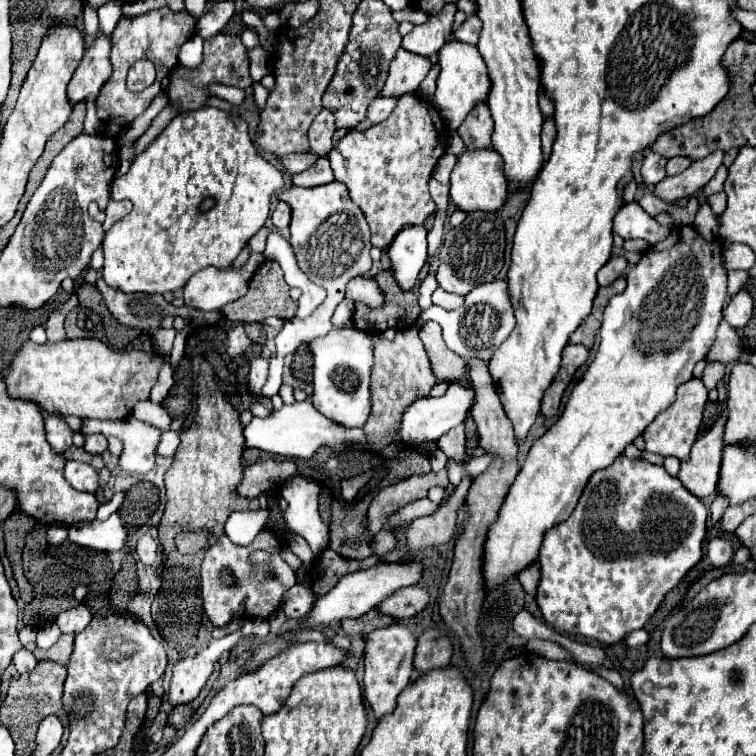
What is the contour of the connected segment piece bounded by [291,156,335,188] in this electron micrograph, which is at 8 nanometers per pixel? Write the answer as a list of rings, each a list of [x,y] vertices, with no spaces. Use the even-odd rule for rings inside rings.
[[[323,156],[323,158],[317,158],[317,162],[307,168],[303,174],[297,174],[297,176],[291,176],[293,184],[295,186],[305,186],[305,188],[313,188],[313,186],[323,186],[323,184],[329,184],[333,182],[333,170],[329,168],[329,160]]]

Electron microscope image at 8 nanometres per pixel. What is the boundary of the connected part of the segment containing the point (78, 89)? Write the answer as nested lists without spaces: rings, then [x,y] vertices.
[[[97,30],[93,46],[85,50],[85,56],[67,88],[67,96],[71,98],[73,104],[99,96],[101,86],[111,76],[109,54],[111,54],[111,38],[105,36],[101,30]]]

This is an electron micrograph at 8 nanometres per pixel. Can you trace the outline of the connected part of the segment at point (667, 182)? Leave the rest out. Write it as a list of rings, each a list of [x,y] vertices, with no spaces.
[[[715,150],[707,158],[693,162],[681,174],[665,178],[659,184],[655,184],[653,194],[665,202],[675,202],[683,196],[691,196],[691,192],[701,190],[715,176],[715,172],[721,164],[723,164],[723,152]]]

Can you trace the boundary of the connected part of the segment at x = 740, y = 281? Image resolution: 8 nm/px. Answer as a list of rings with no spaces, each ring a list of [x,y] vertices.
[[[729,270],[727,272],[729,274],[729,286],[727,286],[727,292],[729,292],[729,296],[735,296],[739,290],[741,290],[741,286],[747,282],[747,272],[745,270]]]

